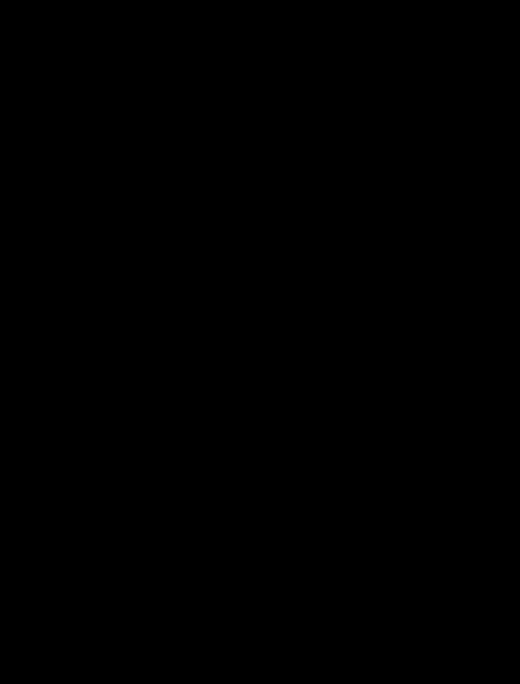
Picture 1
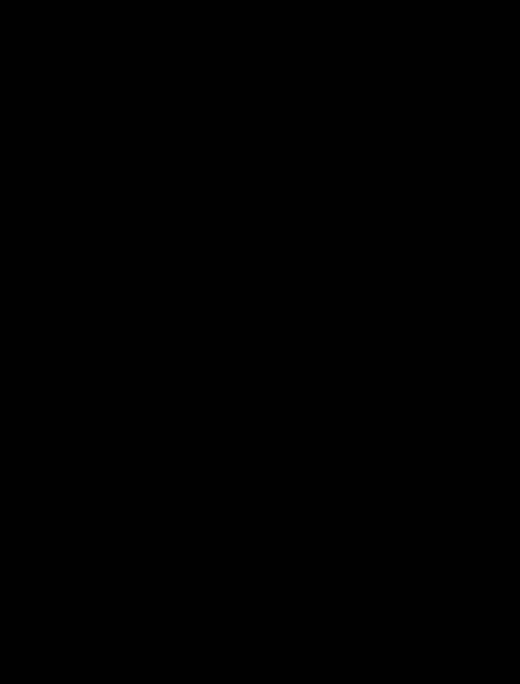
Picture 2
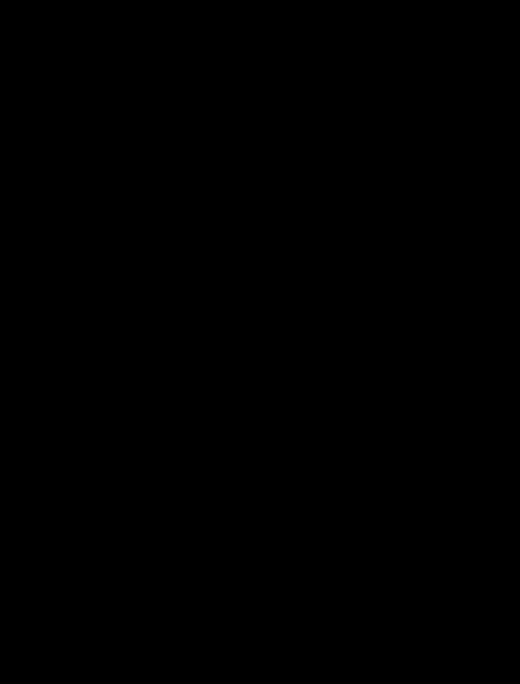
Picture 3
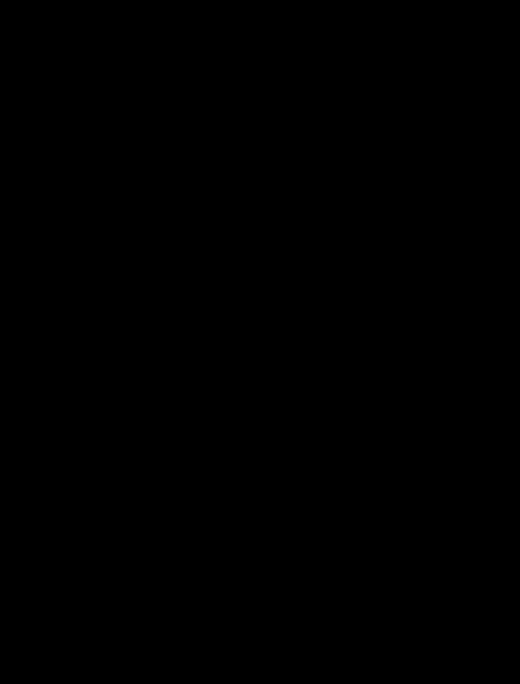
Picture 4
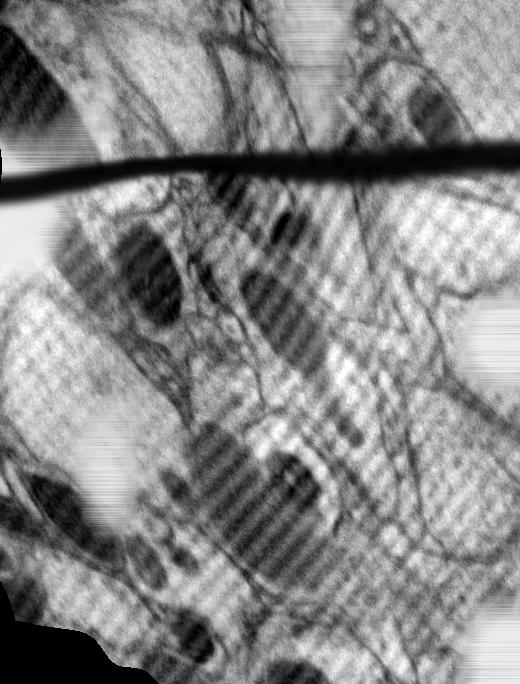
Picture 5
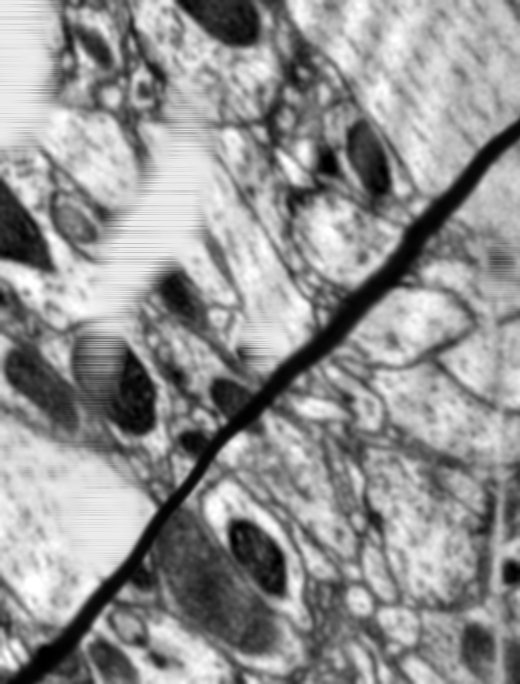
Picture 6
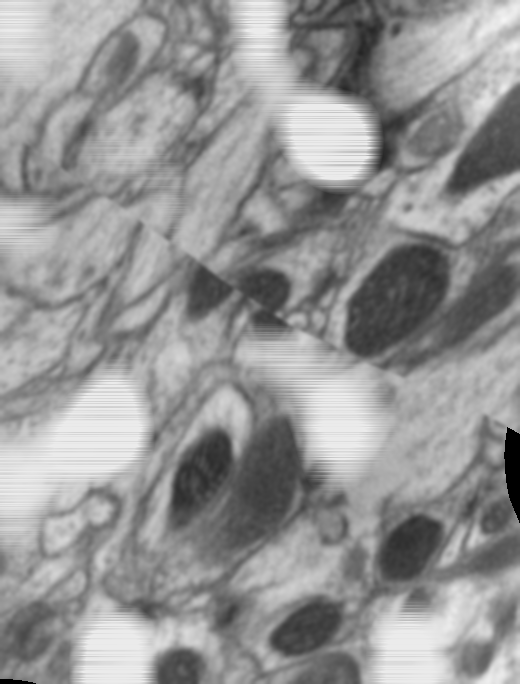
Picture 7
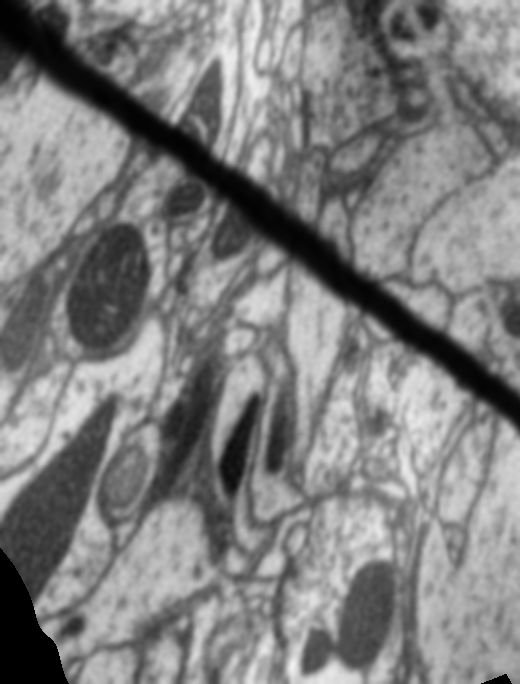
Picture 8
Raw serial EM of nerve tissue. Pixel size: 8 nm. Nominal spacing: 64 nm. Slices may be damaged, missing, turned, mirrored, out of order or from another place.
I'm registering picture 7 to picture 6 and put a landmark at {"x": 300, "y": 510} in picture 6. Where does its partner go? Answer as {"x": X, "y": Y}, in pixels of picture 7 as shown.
{"x": 157, "y": 416}

